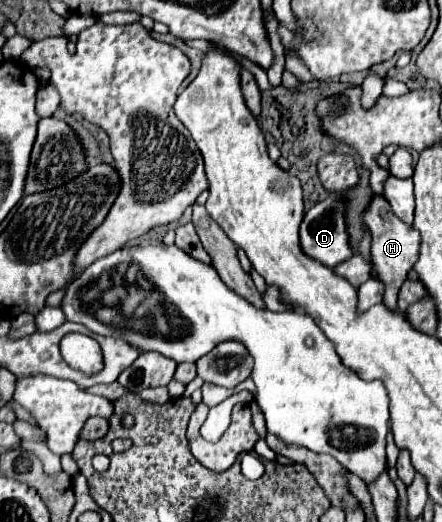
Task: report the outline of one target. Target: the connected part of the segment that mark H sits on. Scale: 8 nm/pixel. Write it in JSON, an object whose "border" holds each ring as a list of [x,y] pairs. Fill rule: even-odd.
{"border":[[[374,195],[368,203],[368,207],[362,213],[364,223],[368,225],[370,233],[372,233],[372,261],[374,267],[378,271],[380,281],[384,283],[384,305],[392,311],[396,311],[396,295],[402,287],[402,283],[406,281],[408,271],[414,267],[414,261],[418,259],[418,245],[420,245],[420,233],[414,231],[412,227],[408,227],[406,223],[398,221],[398,217],[394,217],[390,205],[384,201],[384,197]]]}

